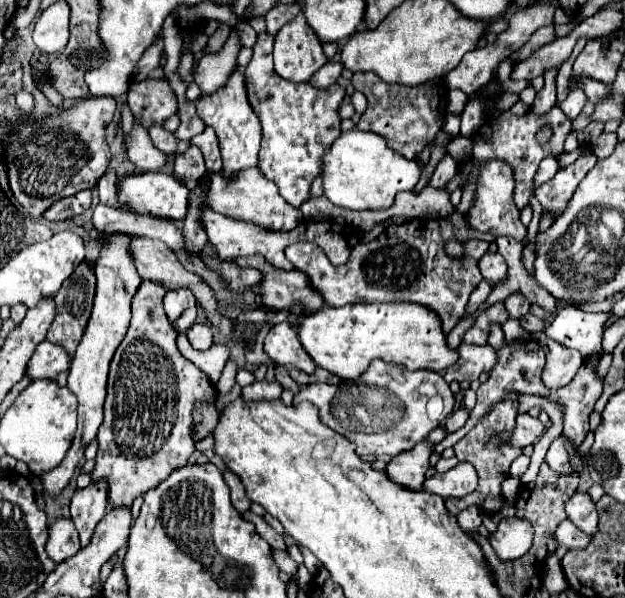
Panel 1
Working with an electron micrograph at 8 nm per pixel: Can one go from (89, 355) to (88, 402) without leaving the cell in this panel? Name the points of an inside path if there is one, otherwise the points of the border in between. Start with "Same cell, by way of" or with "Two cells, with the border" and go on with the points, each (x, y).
Same cell, by way of (86, 378)

